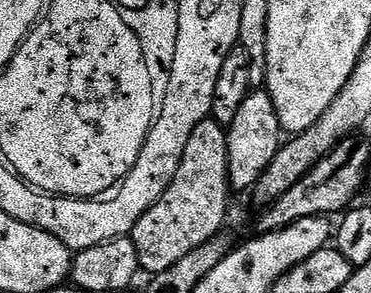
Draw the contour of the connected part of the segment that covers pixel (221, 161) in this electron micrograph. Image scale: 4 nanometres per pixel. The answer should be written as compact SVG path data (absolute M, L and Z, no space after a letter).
M213 120L197 123L189 143L185 143L185 155L181 155L181 167L173 175L173 183L165 187L165 195L137 219L129 234L137 251L139 268L147 275L169 271L177 259L185 259L189 251L197 251L203 243L223 228L228 220L227 193L227 129Z

